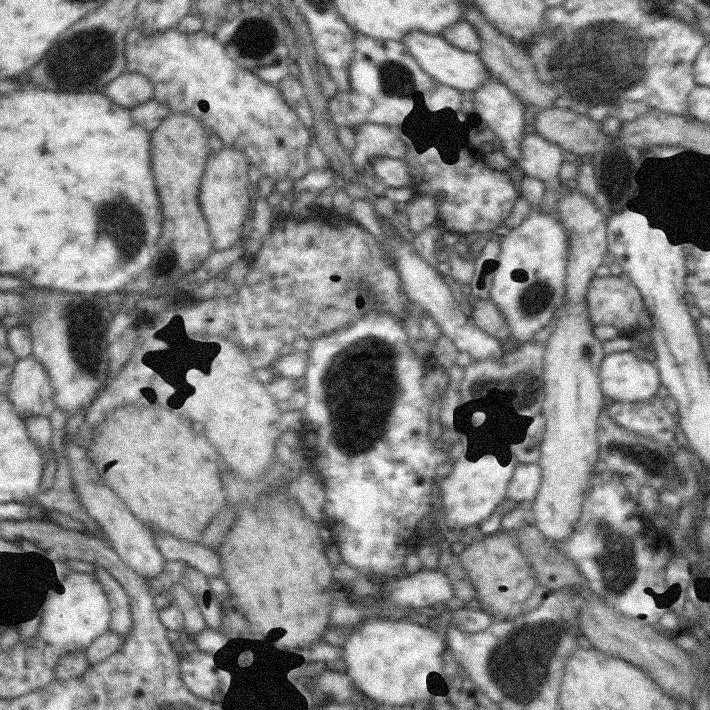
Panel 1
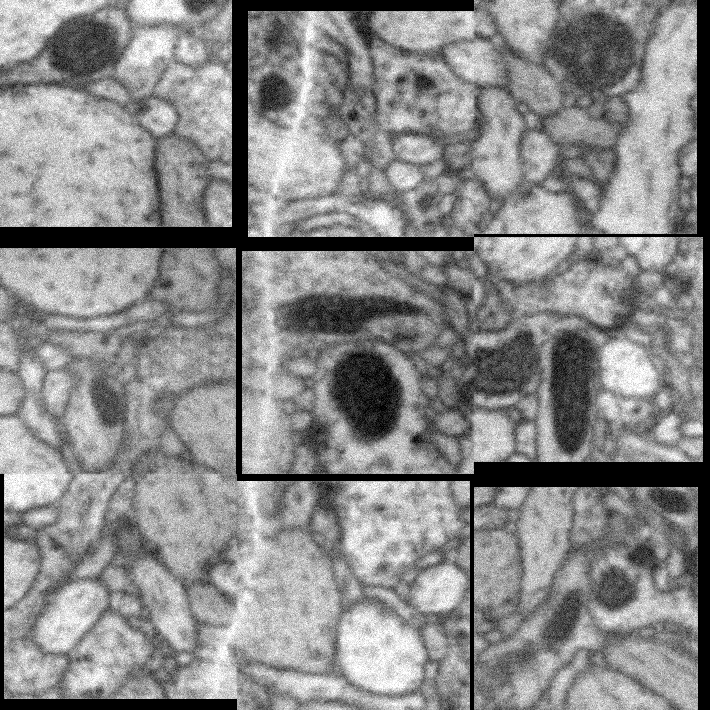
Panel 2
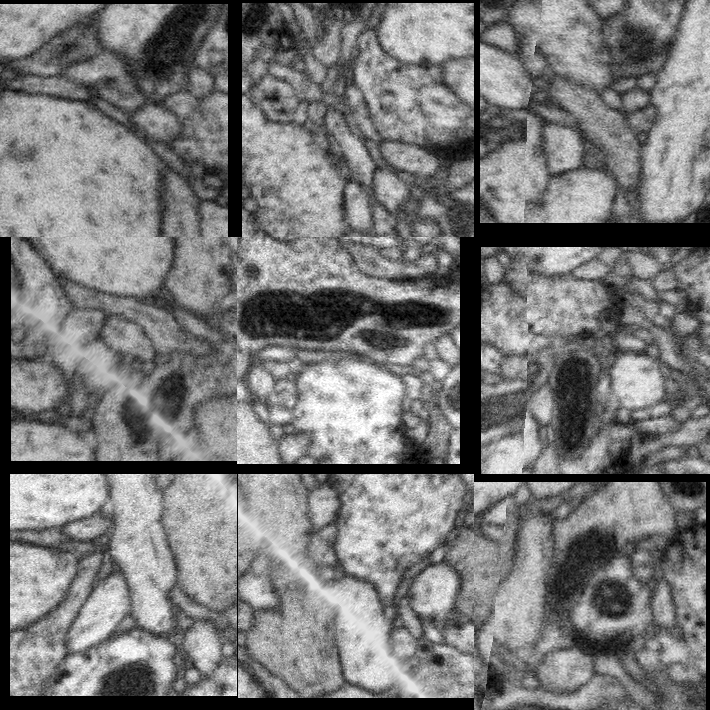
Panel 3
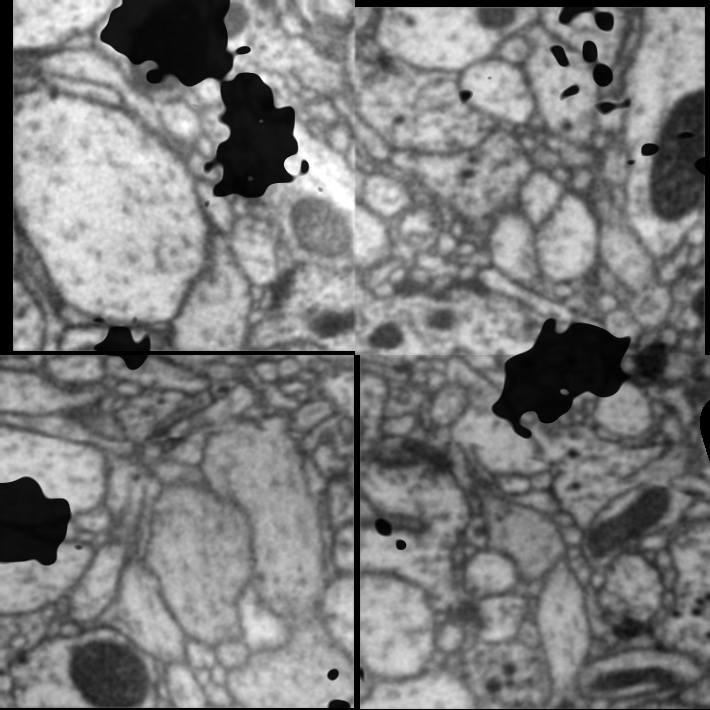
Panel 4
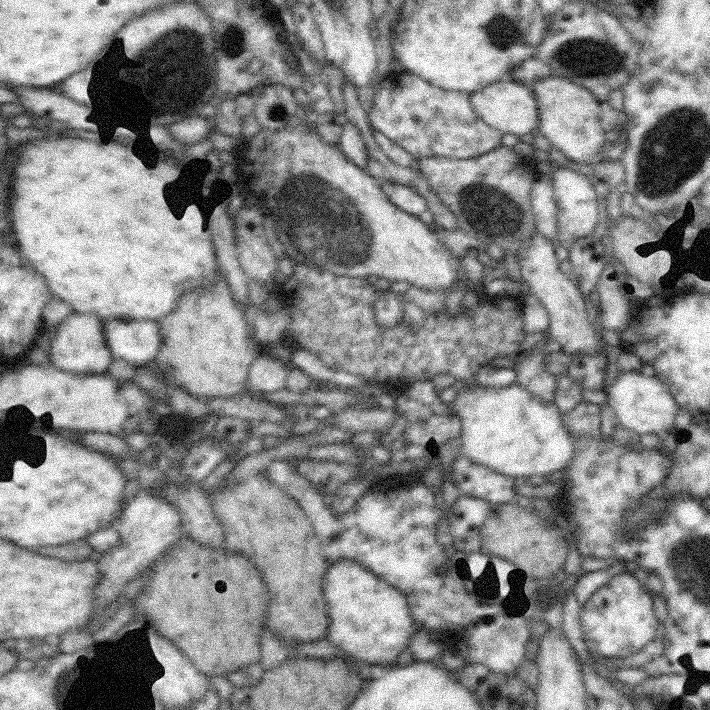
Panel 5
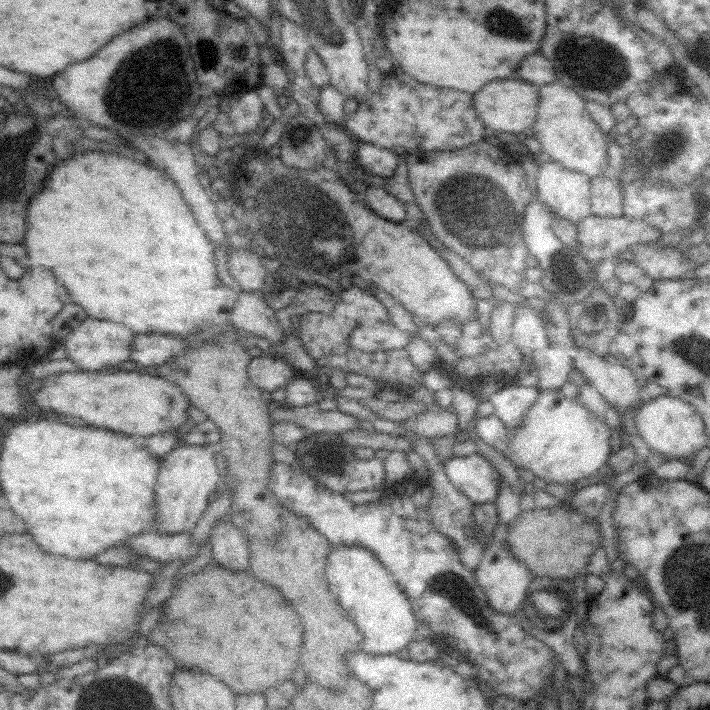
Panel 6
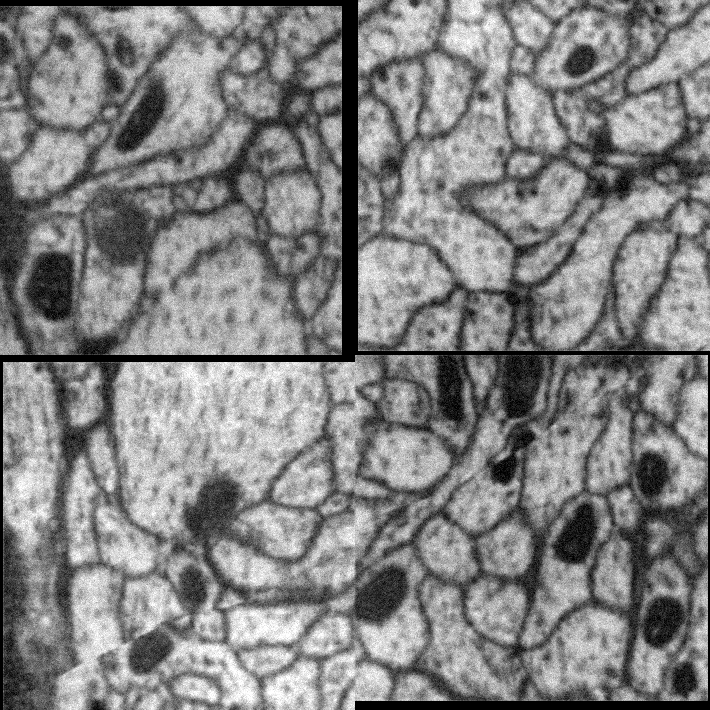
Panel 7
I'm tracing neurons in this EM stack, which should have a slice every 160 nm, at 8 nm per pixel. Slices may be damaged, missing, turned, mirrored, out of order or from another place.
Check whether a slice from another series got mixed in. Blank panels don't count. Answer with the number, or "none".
7

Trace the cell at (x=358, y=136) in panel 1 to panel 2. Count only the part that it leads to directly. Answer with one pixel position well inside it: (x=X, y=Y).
(x=422, y=150)

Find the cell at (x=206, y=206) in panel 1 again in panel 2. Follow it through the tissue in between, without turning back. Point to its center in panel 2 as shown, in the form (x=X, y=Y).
(x=226, y=217)

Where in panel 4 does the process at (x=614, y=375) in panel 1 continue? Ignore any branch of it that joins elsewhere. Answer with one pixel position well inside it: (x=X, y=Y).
(x=622, y=410)

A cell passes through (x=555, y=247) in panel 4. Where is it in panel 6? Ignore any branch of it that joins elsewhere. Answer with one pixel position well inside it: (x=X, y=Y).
(x=565, y=192)

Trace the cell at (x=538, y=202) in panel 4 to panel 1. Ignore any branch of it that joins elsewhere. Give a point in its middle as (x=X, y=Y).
(x=539, y=159)

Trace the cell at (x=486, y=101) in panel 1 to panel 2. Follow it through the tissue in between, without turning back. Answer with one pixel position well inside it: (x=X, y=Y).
(x=495, y=159)

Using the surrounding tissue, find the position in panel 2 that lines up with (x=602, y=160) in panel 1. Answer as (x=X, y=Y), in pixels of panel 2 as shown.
(x=595, y=150)

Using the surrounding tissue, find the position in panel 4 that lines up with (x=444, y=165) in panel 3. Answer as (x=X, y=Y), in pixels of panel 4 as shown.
(x=440, y=158)

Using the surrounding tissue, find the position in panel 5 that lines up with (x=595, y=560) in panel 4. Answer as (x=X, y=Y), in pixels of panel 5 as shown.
(x=591, y=571)

